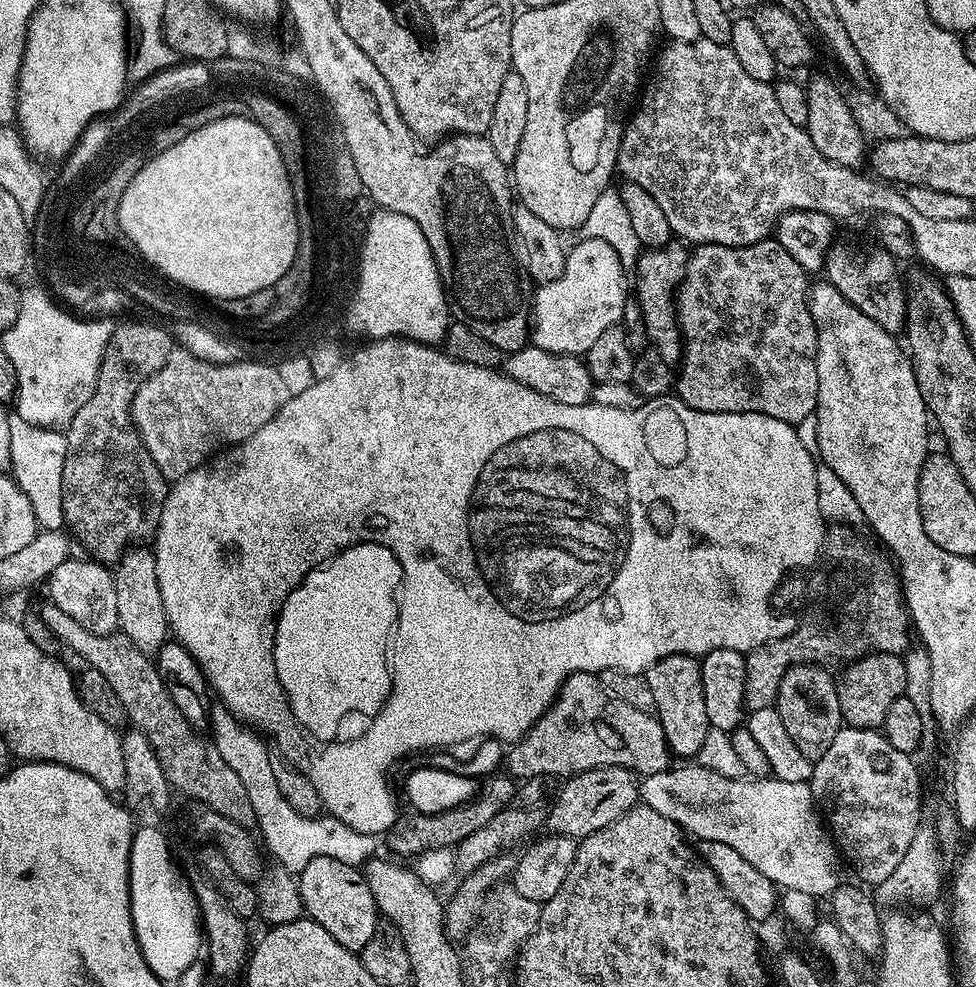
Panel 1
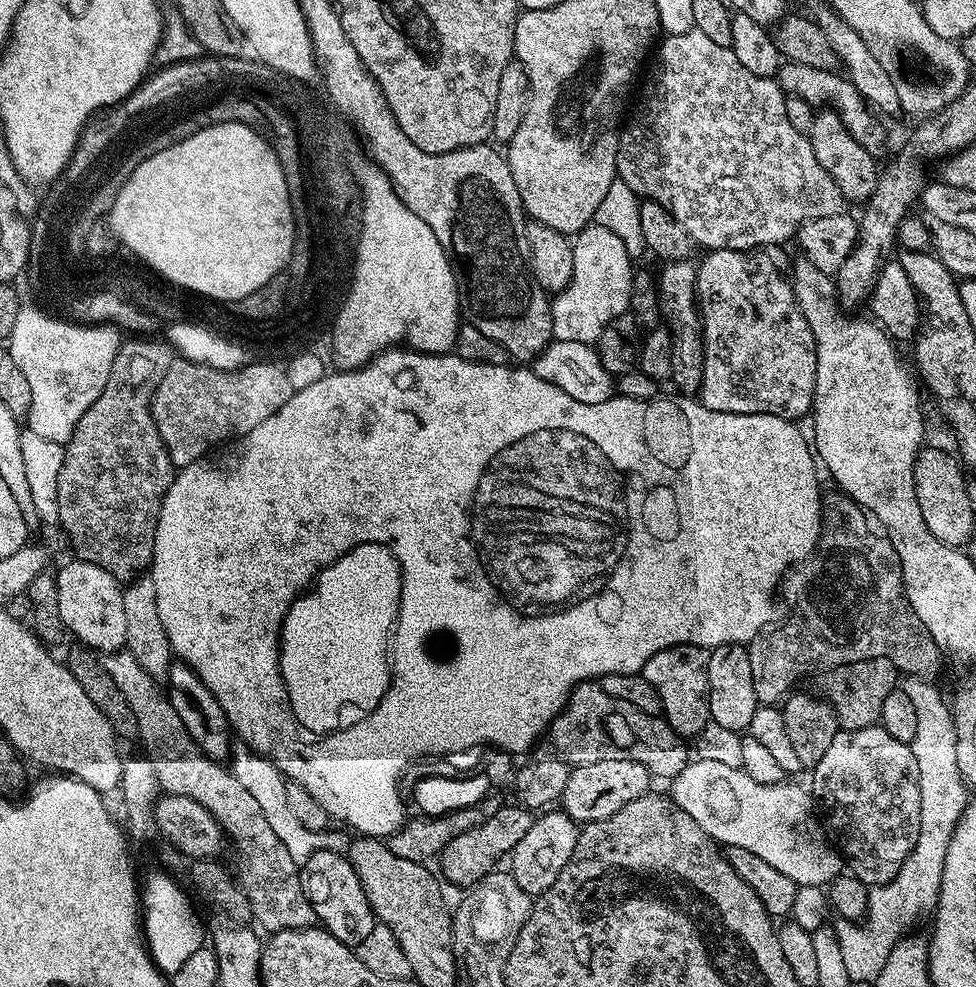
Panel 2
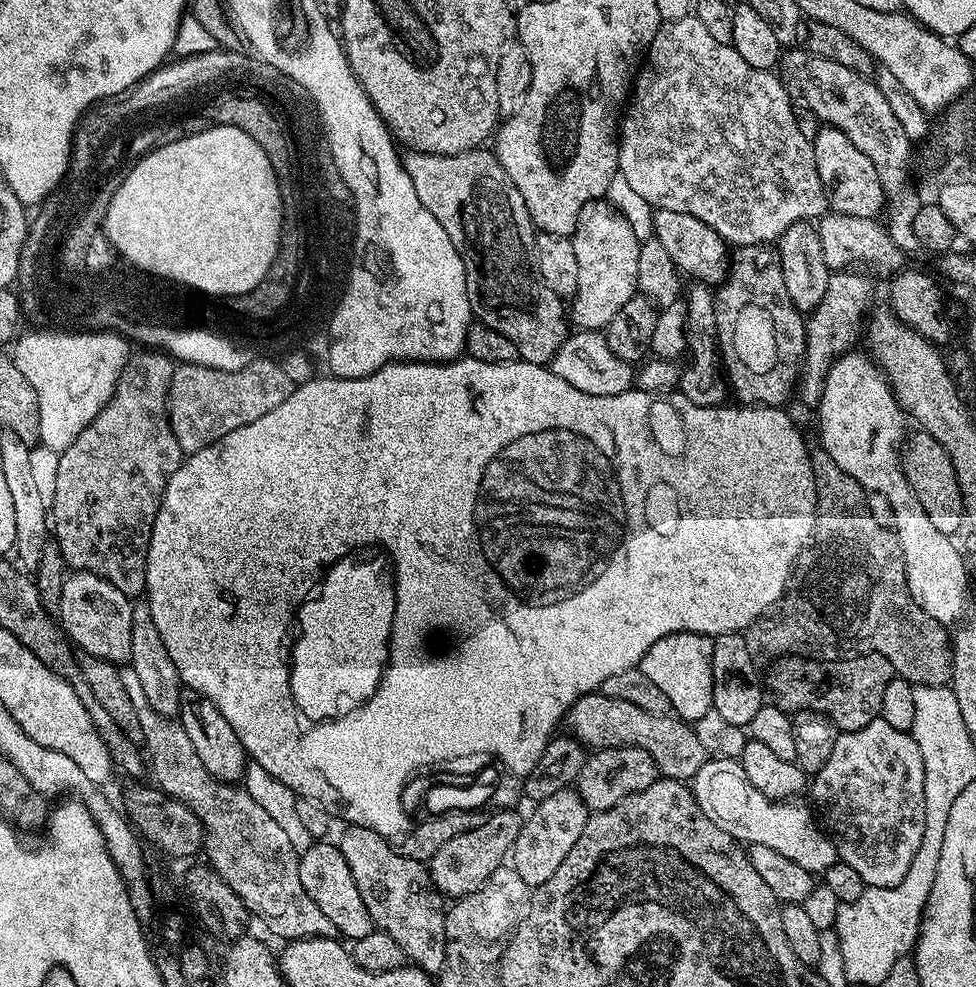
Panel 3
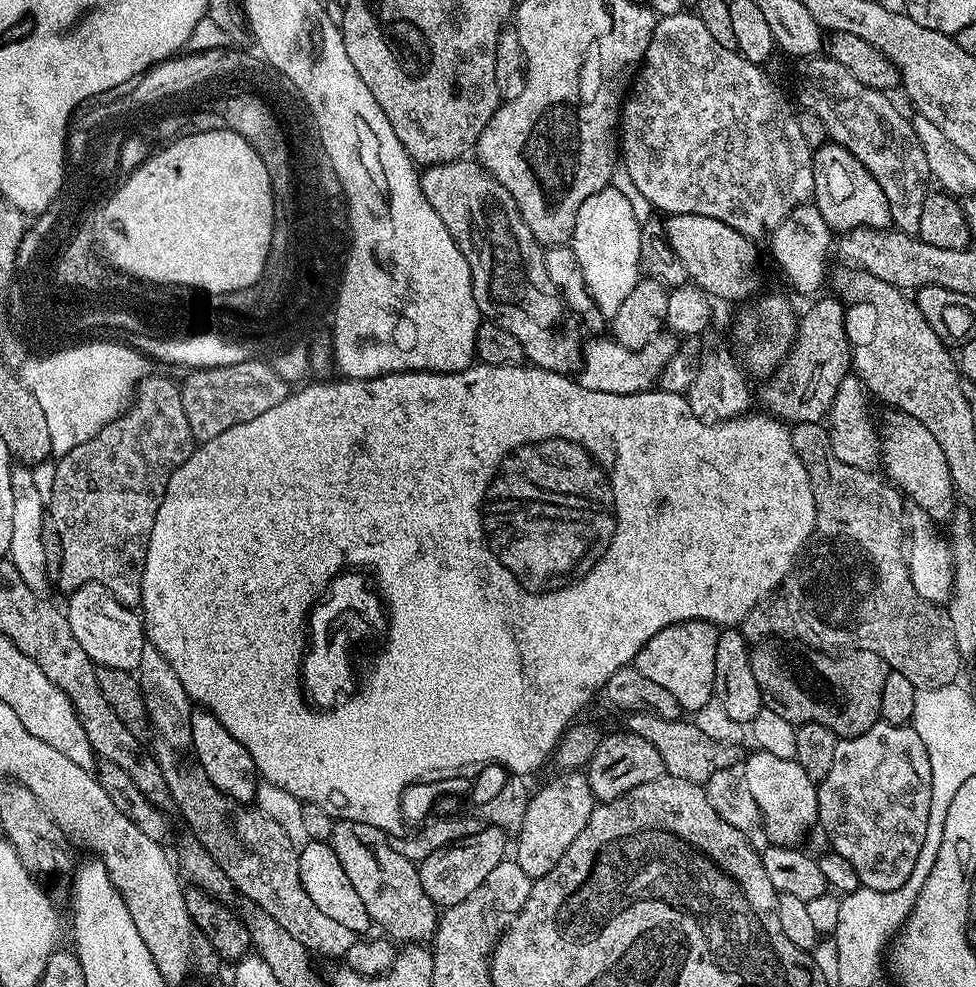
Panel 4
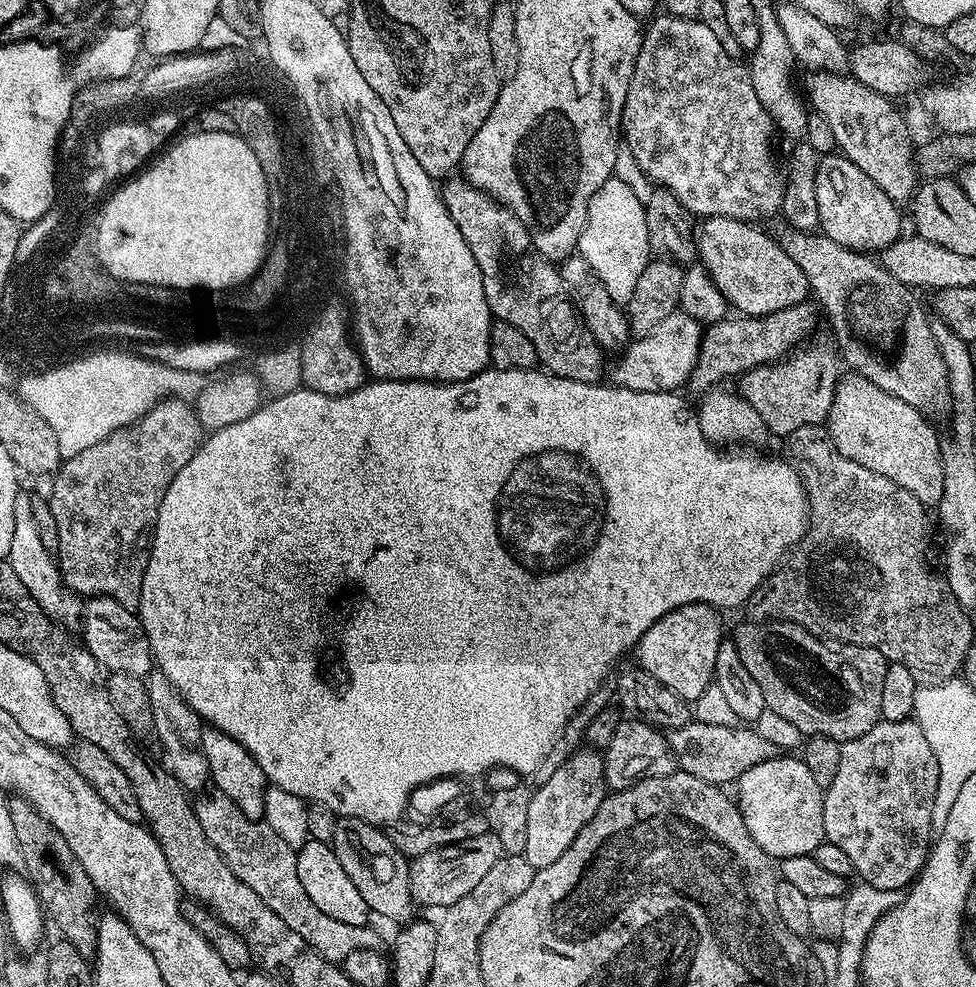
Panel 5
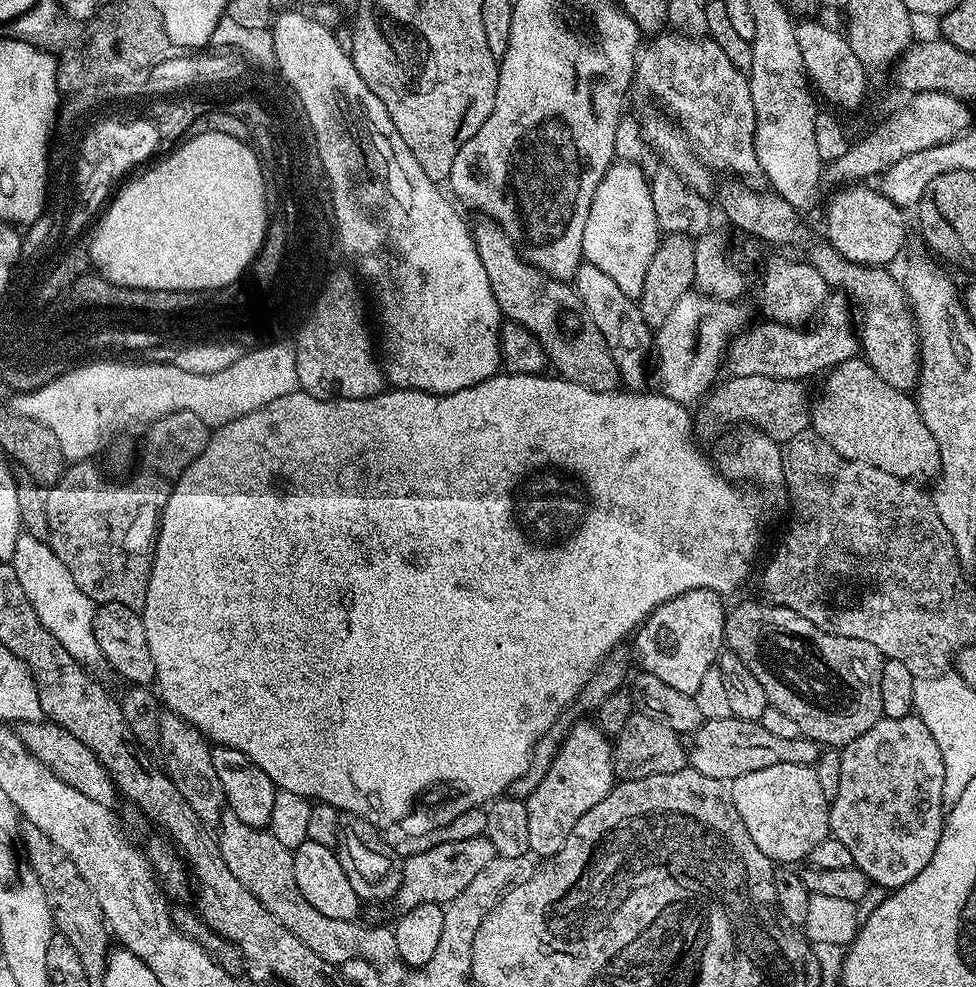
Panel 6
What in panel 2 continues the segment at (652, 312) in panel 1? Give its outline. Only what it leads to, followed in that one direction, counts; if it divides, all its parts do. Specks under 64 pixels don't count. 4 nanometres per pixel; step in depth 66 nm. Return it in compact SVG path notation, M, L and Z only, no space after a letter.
M691 259L669 260L663 267L655 288L659 315L672 336L670 380L680 387L677 389L681 393L696 394L700 391L704 369L704 340L700 336L700 310L696 303L696 264Z

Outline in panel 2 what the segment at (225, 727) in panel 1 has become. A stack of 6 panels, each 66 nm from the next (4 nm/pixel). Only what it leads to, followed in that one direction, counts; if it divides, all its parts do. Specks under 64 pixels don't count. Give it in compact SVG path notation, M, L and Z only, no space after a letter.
M233 747L230 752L230 767L234 778L238 778L238 782L242 782L242 786L246 786L247 792L257 800L262 814L266 814L266 822L270 822L274 834L278 834L279 841L282 842L282 846L286 846L287 853L290 854L290 858L294 858L296 864L304 865L310 858L310 854L314 854L318 850L340 852L345 847L346 840L343 840L338 833L332 832L333 830L323 832L306 830L306 826L302 826L302 822L298 822L298 818L290 810L290 806L286 802L284 775L267 758L260 756L253 748L239 747Z

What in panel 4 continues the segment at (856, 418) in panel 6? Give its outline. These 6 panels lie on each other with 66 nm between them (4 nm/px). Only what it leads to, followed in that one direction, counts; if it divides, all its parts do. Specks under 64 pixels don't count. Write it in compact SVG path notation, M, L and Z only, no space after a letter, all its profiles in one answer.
M895 410L887 413L880 432L880 464L885 468L887 479L911 503L917 504L934 522L951 521L953 512L958 507L958 493L950 466L946 466L946 454L942 454L942 446L938 446L934 434L918 422L918 418L910 418L904 412Z

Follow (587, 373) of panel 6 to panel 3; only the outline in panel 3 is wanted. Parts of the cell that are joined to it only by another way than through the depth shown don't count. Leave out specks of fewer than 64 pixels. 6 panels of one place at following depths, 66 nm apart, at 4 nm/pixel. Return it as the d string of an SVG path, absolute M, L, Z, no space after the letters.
M484 146L472 148L457 156L435 156L408 150L402 159L406 172L410 174L410 182L414 182L418 200L438 222L442 222L442 230L446 230L450 242L454 242L454 250L458 250L464 260L466 294L470 298L473 317L490 330L506 334L506 338L514 342L519 359L548 366L570 335L566 304L554 294L554 290L550 290L550 286L546 286L546 282L542 282L542 274L538 274L536 232L526 202L522 202L522 194L518 194L506 170L502 170L495 151L488 149L487 152L486 149Z

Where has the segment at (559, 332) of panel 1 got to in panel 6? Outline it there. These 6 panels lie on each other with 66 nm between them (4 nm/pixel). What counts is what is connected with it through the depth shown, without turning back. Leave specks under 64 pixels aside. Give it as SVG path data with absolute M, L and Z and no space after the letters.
M613 162L606 170L602 182L598 182L598 190L594 190L590 214L586 214L586 230L582 230L584 260L598 266L602 274L614 278L614 283L627 296L638 298L642 294L642 282L646 282L646 269L650 267L650 258L654 258L661 239L662 231L658 218L655 217L650 180L646 172L644 176L643 170L636 165L636 162Z

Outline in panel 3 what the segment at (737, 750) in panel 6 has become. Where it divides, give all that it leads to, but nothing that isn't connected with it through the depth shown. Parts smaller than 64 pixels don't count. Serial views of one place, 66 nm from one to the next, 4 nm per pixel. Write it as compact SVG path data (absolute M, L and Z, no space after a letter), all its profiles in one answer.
M598 690L574 702L566 717L566 728L588 750L627 747L646 750L646 754L654 758L657 773L669 780L691 781L706 761L702 742L698 742L698 734L689 721L681 720L675 714L646 714L639 706L604 696Z

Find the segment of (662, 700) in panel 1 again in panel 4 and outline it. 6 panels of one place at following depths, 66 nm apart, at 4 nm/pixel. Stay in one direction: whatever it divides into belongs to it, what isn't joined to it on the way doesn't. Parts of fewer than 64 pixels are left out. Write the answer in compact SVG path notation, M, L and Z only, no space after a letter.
M687 620L666 626L646 642L642 650L638 650L634 661L634 667L638 674L643 674L645 678L651 678L653 682L658 682L658 686L663 686L674 698L678 698L678 706L685 713L695 714L706 706L714 698L716 687L714 686L714 650L718 646L717 625L705 620Z

